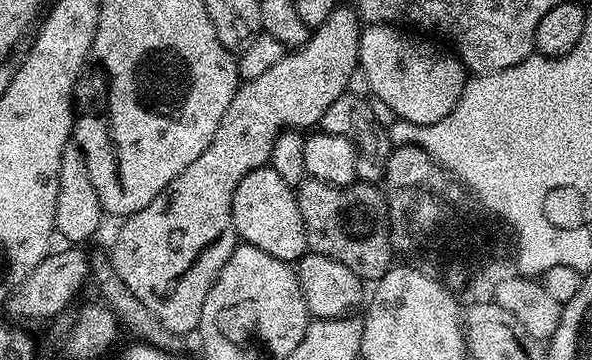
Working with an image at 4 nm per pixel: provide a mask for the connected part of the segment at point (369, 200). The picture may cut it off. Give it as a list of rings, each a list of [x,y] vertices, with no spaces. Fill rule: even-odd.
[[[307,176],[296,187],[296,193],[300,216],[304,220],[306,244],[313,253],[328,256],[344,264],[344,268],[352,268],[356,277],[363,280],[377,280],[390,270],[396,258],[394,245],[390,242],[390,213],[386,195],[375,183],[356,180],[350,186],[333,186]]]

